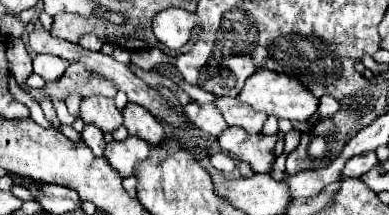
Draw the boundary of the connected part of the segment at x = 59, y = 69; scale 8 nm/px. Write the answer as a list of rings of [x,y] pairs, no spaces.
[[[33,53],[33,71],[37,75],[41,75],[45,81],[57,81],[65,69],[69,67],[69,63],[65,59],[53,57],[53,55],[35,55]]]

